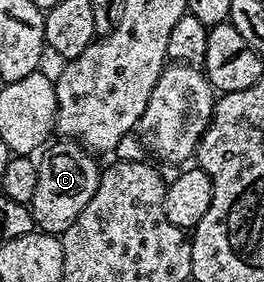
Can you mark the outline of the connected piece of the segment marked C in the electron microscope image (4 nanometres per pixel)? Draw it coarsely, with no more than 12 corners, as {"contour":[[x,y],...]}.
{"contour":[[79,142],[39,159],[30,209],[63,236],[90,204],[102,166]]}

